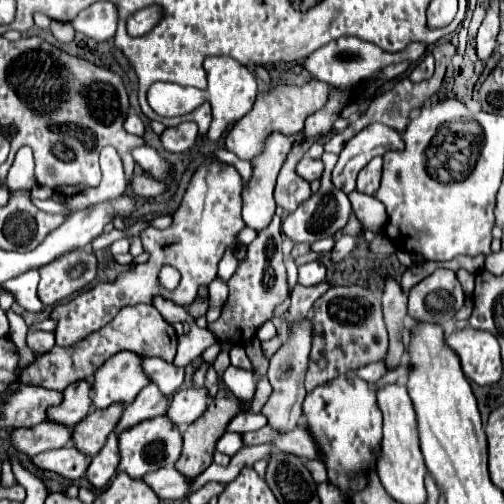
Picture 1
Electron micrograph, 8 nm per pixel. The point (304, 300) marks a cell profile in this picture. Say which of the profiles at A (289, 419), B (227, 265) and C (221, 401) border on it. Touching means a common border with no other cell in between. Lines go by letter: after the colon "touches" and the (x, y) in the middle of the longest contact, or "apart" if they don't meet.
A: touches (296, 321)
B: apart
C: apart

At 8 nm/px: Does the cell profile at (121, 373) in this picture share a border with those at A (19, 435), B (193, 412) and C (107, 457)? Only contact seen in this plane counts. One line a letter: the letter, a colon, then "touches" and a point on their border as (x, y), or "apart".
A: apart
B: apart
C: apart

